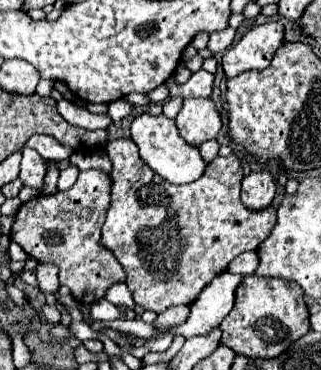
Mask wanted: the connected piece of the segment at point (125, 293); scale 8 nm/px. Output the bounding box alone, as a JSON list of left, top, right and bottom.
[104,283,134,309]

